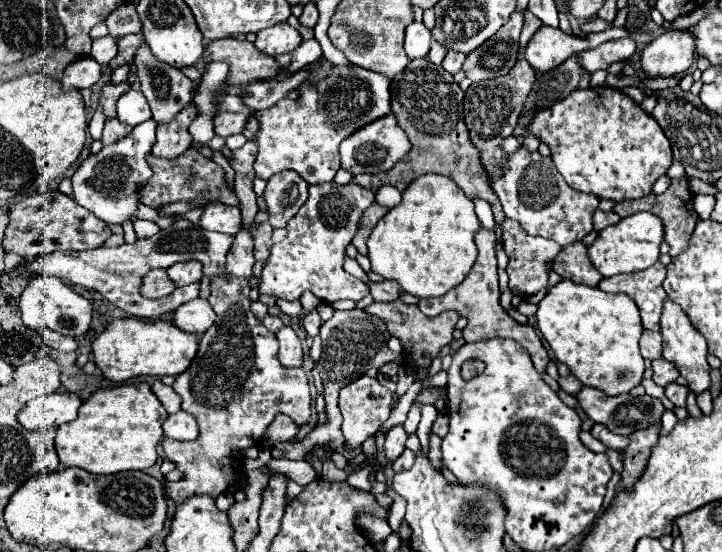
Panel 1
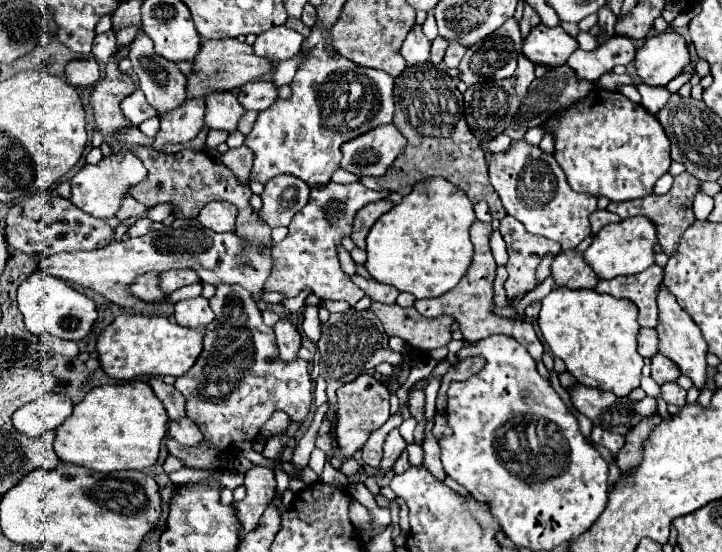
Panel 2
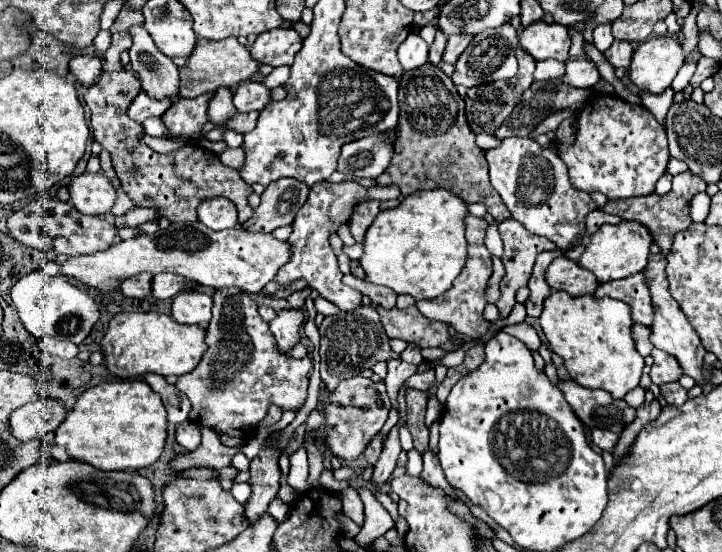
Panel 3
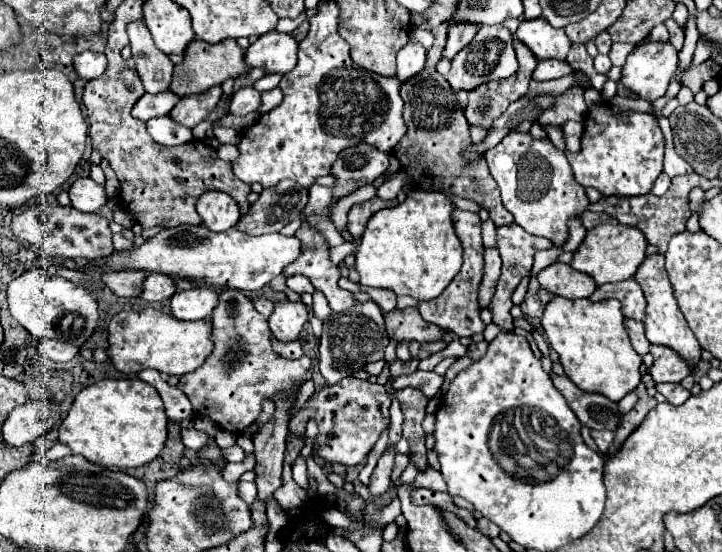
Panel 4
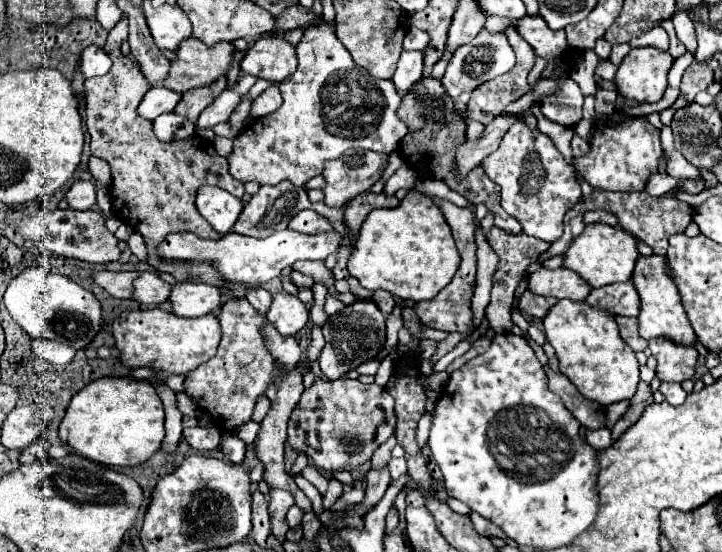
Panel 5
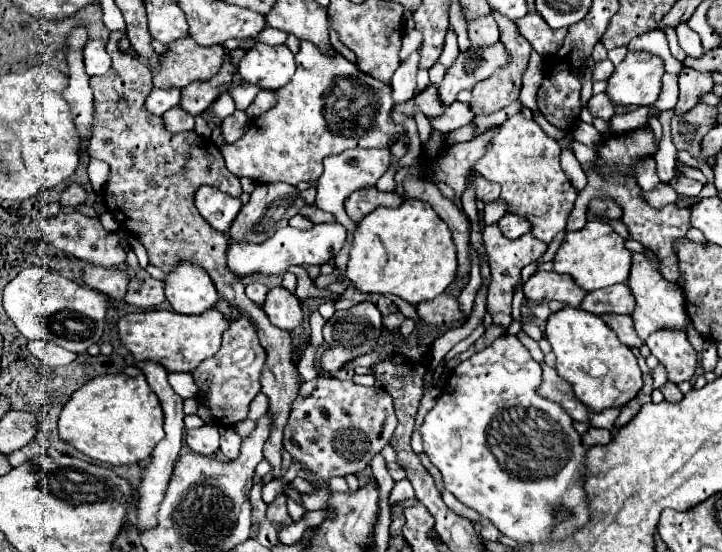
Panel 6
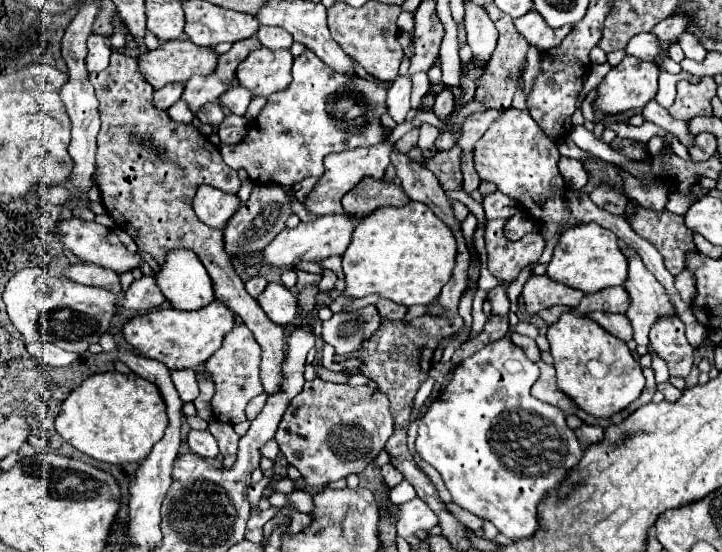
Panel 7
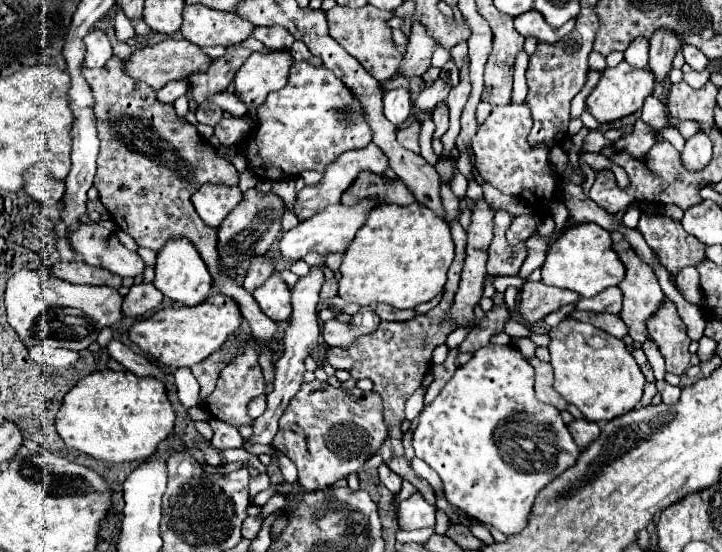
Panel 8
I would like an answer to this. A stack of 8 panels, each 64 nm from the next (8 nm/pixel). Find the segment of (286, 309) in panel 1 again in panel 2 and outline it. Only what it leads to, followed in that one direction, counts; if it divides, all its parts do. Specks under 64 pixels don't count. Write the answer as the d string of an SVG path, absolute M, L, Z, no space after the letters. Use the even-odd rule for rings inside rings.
M302 290L296 298L284 298L282 300L282 306L288 310L288 312L292 312L292 314L296 314L296 312L300 312L302 308L304 308L304 298L310 294L310 290Z

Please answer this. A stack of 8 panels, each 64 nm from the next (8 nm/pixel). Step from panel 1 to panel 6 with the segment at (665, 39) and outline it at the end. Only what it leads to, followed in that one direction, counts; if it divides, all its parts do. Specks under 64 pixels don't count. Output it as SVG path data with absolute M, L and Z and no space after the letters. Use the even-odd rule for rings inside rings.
M628 52L608 78L606 94L614 104L650 106L662 90L664 60L650 52Z

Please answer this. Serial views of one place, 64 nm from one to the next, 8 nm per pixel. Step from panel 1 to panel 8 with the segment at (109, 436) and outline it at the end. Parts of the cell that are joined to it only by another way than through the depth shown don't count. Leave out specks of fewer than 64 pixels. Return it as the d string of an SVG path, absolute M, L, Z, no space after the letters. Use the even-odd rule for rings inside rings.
M94 372L82 378L62 402L60 412L56 414L56 430L62 436L68 448L84 452L96 460L104 462L132 462L132 460L146 460L154 450L156 444L162 442L174 430L174 408L168 402L164 384L156 378L138 378L132 372Z

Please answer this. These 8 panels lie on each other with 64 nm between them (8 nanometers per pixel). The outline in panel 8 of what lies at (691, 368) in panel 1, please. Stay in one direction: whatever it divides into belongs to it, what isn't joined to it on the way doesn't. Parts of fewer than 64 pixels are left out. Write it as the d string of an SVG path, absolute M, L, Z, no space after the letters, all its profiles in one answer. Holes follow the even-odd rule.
M620 240L620 242L614 242L614 250L618 252L620 260L624 262L626 266L626 278L620 282L620 290L624 292L624 306L622 306L622 320L626 322L626 326L630 328L630 336L634 342L640 342L644 344L648 340L648 330L646 330L646 320L654 316L654 312L660 308L660 304L664 302L664 292L662 288L658 286L658 280L652 272L652 268L648 264L644 264L638 254L628 246L628 242Z

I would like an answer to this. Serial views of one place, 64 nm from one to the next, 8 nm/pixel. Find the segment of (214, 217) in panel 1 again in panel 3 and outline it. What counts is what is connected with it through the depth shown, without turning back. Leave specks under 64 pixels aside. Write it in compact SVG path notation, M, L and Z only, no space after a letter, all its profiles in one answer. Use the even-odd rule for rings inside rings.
M226 198L204 200L198 206L198 220L212 230L236 228L236 206Z

